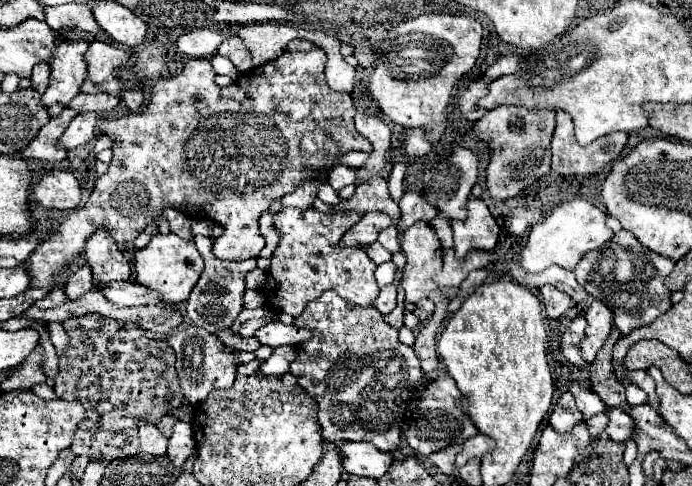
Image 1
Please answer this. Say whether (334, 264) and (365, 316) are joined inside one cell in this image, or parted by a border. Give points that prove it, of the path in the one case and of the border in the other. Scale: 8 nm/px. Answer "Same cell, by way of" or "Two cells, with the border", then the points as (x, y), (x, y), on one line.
Two cells, with the border (310, 301), (317, 299), (325, 291), (333, 290), (339, 297), (342, 297), (349, 303), (355, 303), (355, 305), (363, 307), (373, 306)

